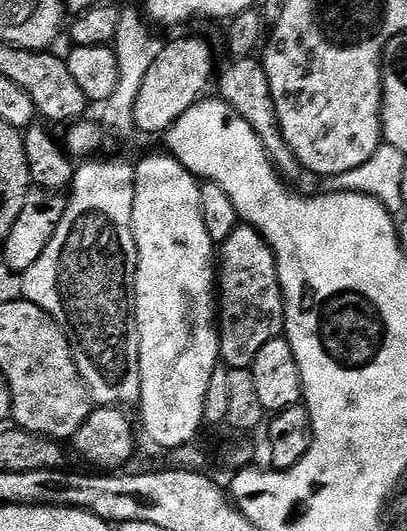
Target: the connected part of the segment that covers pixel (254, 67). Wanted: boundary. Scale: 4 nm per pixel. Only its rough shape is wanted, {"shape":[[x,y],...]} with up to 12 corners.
{"shape":[[257,59],[234,60],[215,85],[251,123],[282,178],[302,176],[281,134]]}

